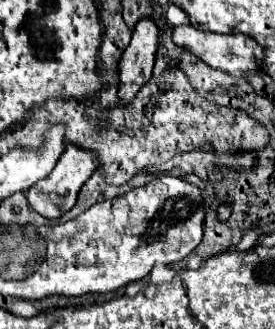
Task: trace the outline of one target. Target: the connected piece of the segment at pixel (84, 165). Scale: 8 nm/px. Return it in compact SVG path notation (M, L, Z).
M68 143L66 149L64 149L64 155L58 159L54 171L46 179L36 183L36 187L30 187L30 191L26 193L28 203L32 205L34 211L38 211L46 219L62 217L66 211L70 211L74 207L80 187L90 179L90 175L98 169L98 165L100 163L98 163L98 159L96 159L96 155L92 151L82 149L80 145L70 145Z

